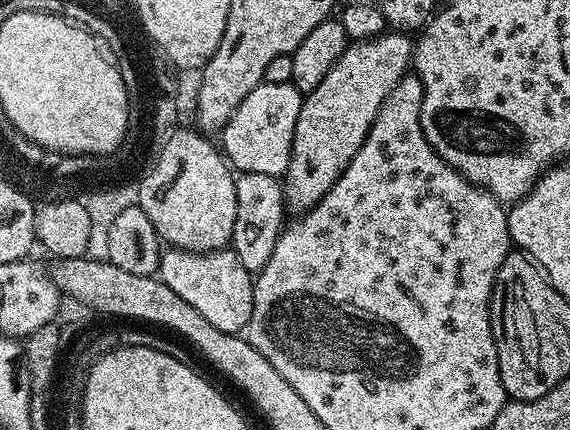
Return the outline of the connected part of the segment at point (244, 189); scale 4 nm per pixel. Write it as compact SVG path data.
M239 172L236 175L236 196L238 209L234 217L234 233L230 249L246 265L246 269L258 273L270 261L274 245L286 226L286 208L284 206L284 184L277 176L270 173Z

